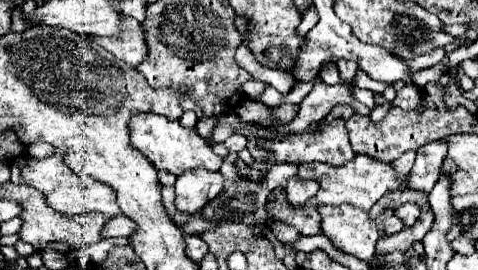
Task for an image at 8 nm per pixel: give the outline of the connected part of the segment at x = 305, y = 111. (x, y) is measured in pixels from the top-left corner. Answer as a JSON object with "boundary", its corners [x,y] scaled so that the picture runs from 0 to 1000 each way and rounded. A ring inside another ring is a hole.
{"boundary":[[[669,281],[657,289],[657,326],[623,393],[623,422],[615,430],[615,452],[607,452],[607,467],[590,467],[590,496],[628,496],[632,481],[649,474],[657,452],[669,452],[707,385],[732,385],[749,400],[749,422],[766,422],[766,430],[774,422],[766,393],[741,378],[732,326],[724,326],[720,311],[686,319],[682,304],[674,304]]]}

